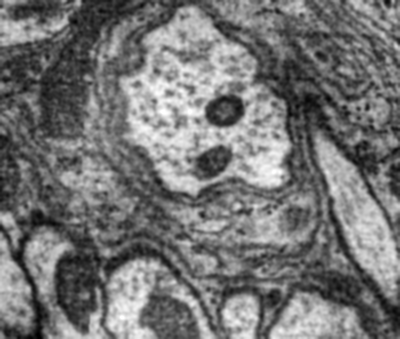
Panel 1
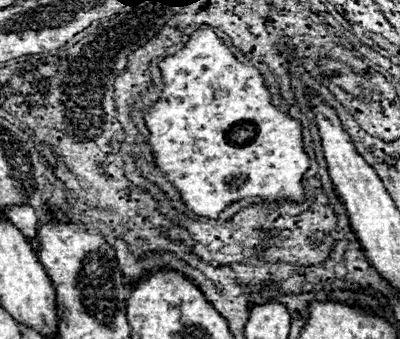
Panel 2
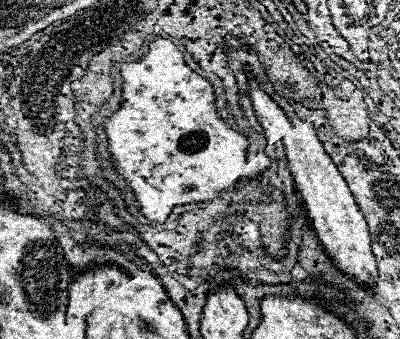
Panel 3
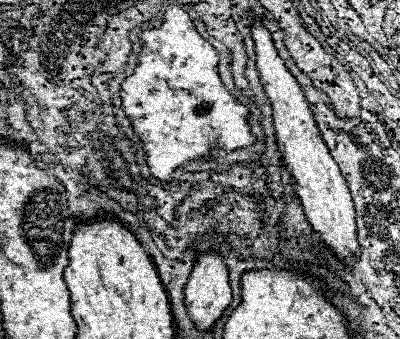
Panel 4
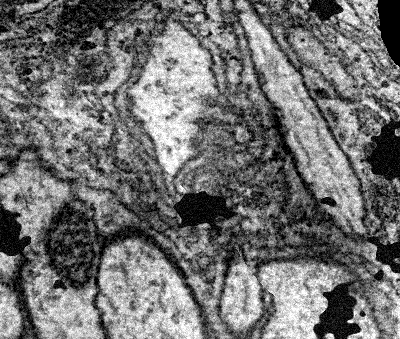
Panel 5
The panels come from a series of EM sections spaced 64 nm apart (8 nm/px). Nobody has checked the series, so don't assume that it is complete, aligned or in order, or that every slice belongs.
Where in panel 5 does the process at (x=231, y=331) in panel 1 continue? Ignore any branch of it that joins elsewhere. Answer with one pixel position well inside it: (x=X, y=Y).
(x=241, y=305)

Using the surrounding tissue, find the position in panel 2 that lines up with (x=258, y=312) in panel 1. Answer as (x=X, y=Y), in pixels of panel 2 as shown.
(x=284, y=330)

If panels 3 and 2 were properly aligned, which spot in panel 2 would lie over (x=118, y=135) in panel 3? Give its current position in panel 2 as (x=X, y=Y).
(x=167, y=133)

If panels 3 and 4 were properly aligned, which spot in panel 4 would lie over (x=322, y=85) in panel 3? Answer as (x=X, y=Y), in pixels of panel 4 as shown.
(x=334, y=56)

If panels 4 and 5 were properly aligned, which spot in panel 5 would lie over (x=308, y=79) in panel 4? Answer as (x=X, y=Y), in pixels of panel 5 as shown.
(x=307, y=70)

